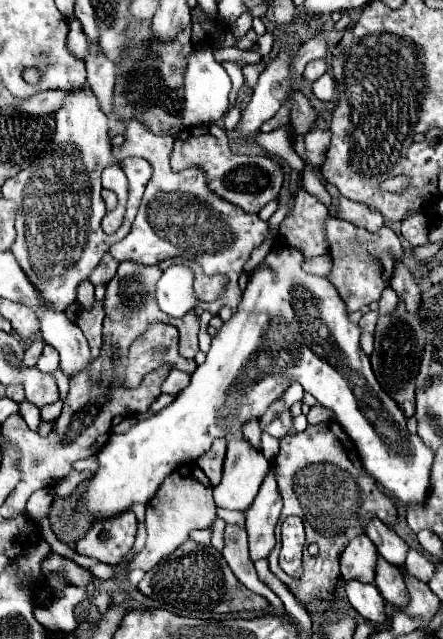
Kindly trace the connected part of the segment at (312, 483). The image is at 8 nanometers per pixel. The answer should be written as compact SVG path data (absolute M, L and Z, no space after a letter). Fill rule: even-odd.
M334 420L320 422L316 426L308 426L304 432L286 436L280 440L280 452L276 456L276 482L278 492L284 500L284 508L279 521L287 516L300 516L304 522L306 541L302 552L304 578L294 580L287 575L278 562L281 549L281 525L275 528L276 546L268 556L268 566L274 576L288 586L288 590L304 604L312 604L312 600L330 600L336 582L340 580L338 560L344 552L344 546L358 536L364 534L368 522L372 518L382 520L388 526L396 522L396 506L388 496L384 496L376 480L362 468L360 456L356 454L354 442L344 434L342 426ZM316 464L332 464L332 466L316 466ZM316 542L320 546L318 556L308 554L308 544Z

